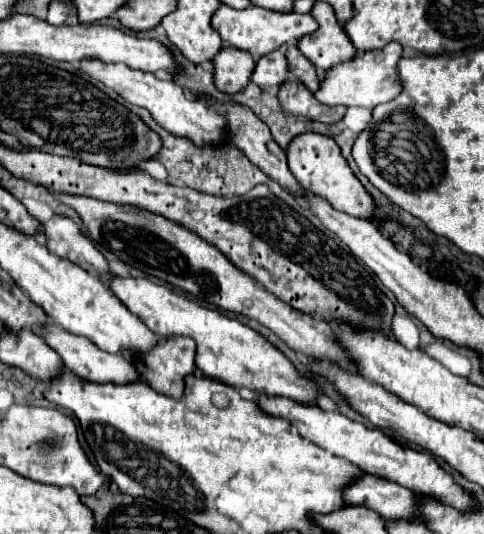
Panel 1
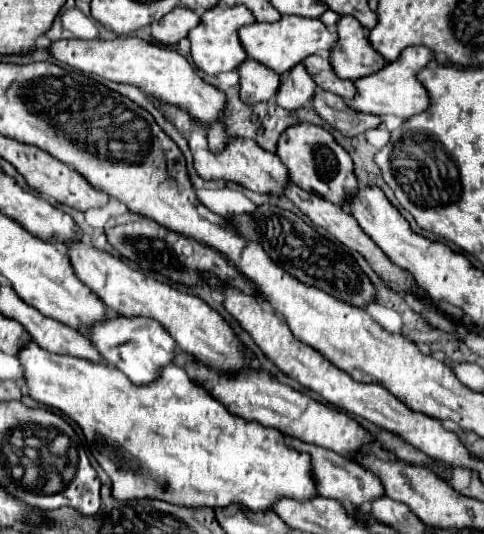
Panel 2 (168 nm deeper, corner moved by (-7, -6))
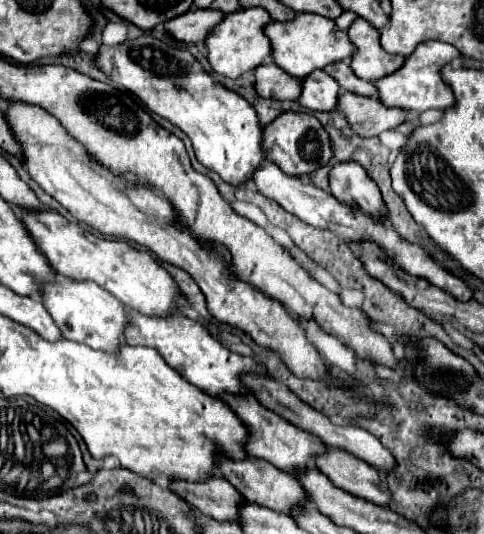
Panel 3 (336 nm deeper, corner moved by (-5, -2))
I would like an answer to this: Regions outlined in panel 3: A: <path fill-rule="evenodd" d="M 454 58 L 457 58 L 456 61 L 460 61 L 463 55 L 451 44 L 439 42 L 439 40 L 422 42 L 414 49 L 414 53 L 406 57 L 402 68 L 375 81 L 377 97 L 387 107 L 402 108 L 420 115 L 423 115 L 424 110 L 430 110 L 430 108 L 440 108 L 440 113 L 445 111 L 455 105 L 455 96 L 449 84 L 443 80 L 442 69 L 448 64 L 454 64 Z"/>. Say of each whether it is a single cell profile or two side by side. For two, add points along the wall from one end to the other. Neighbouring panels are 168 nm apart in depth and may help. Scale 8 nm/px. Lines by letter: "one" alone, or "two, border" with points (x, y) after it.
A: one

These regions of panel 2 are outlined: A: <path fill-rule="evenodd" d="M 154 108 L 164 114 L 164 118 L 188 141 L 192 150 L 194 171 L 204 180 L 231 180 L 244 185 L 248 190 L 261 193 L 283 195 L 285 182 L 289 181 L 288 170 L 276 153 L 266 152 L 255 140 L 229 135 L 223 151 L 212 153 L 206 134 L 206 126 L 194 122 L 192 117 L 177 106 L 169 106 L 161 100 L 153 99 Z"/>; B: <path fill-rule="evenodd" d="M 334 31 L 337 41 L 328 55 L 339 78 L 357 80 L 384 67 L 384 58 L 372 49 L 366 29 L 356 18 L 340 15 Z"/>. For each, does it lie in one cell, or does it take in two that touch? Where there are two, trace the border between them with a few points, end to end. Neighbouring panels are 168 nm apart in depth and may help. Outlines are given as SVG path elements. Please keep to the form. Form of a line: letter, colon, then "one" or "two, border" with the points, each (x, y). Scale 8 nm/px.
A: one
B: one

